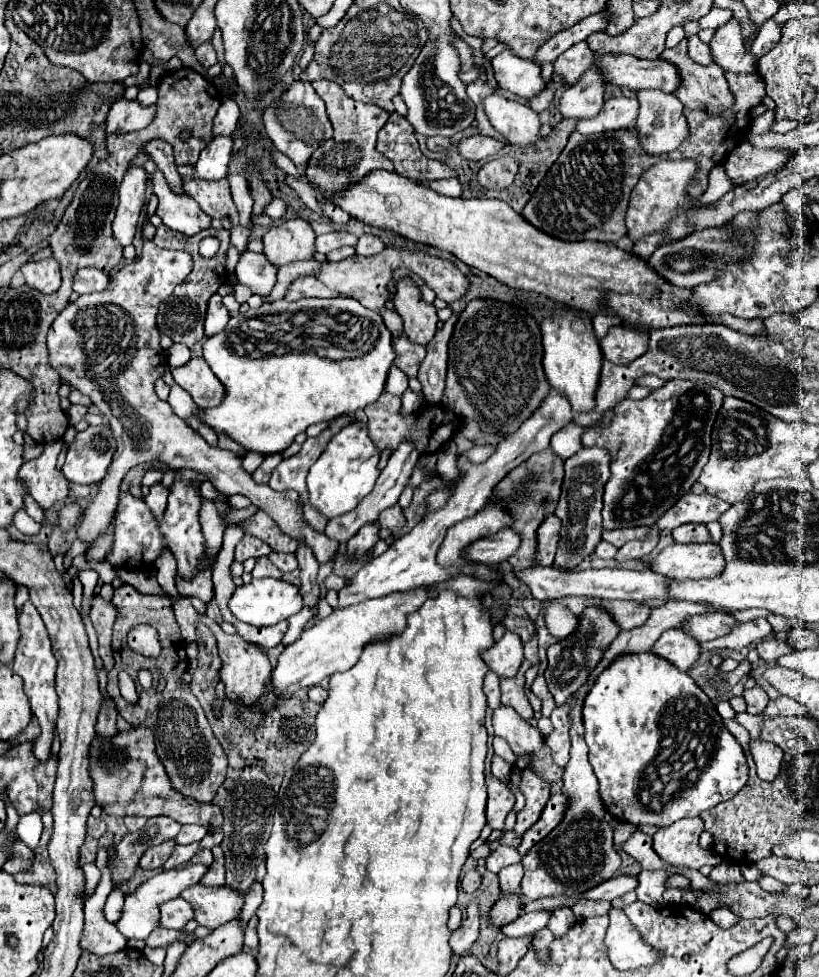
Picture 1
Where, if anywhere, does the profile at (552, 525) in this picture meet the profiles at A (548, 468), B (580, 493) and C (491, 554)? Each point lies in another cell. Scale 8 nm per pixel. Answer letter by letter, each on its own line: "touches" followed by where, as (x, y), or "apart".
A: touches (536, 537)
B: touches (559, 535)
C: apart

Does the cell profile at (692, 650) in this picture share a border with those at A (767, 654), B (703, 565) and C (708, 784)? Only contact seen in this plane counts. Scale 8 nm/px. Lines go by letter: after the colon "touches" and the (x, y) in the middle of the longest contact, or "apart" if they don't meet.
A: apart
B: apart
C: touches (669, 661)

